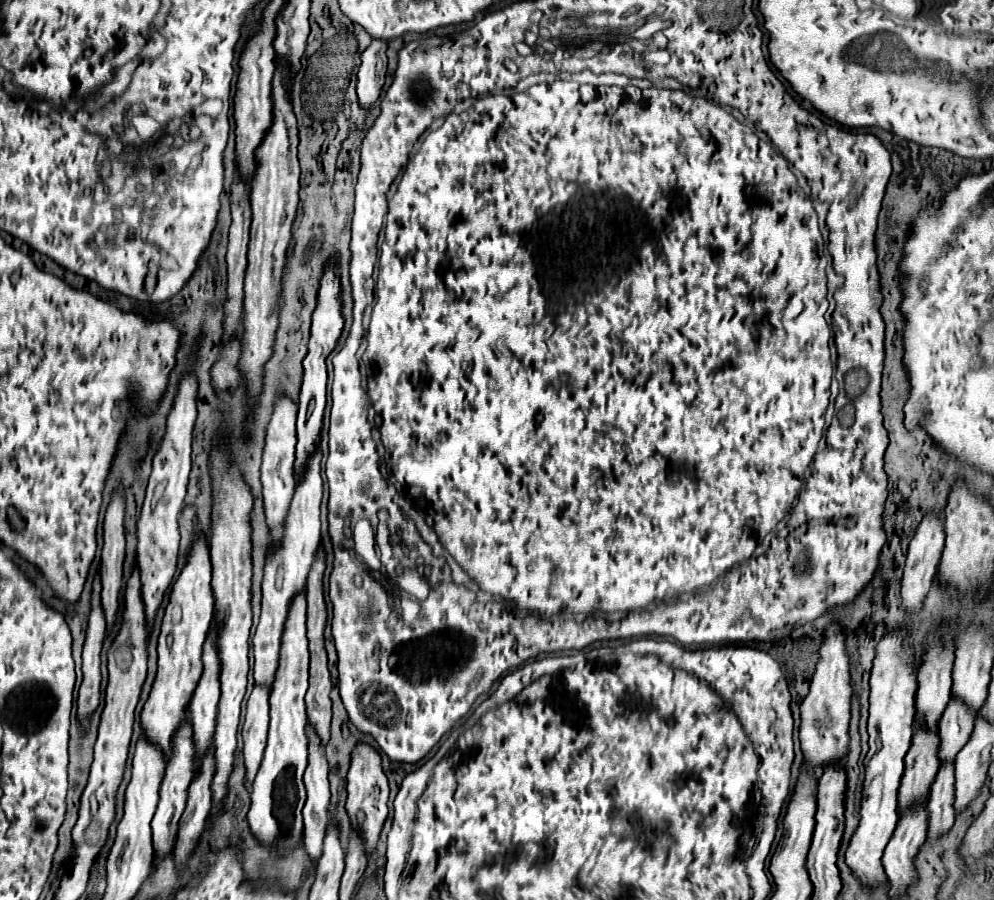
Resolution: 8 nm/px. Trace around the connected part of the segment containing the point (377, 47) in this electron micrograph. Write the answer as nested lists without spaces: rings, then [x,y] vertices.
[[[373,40],[369,48],[361,54],[361,68],[359,68],[359,82],[357,82],[357,100],[359,106],[371,110],[377,98],[381,96],[381,88],[385,82],[387,72],[387,44],[379,44]]]

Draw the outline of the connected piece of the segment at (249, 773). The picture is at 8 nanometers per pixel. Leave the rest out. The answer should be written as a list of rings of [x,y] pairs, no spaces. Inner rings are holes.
[[[253,688],[247,700],[247,716],[243,724],[243,758],[245,758],[245,788],[251,792],[251,784],[259,770],[265,742],[267,742],[267,708],[269,692],[267,688]]]

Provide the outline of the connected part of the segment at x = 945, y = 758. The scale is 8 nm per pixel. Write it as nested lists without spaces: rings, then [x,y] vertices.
[[[955,700],[947,704],[947,712],[943,712],[943,720],[939,722],[939,750],[937,758],[941,764],[953,762],[957,752],[969,742],[973,732],[973,718],[975,712],[963,712]]]

